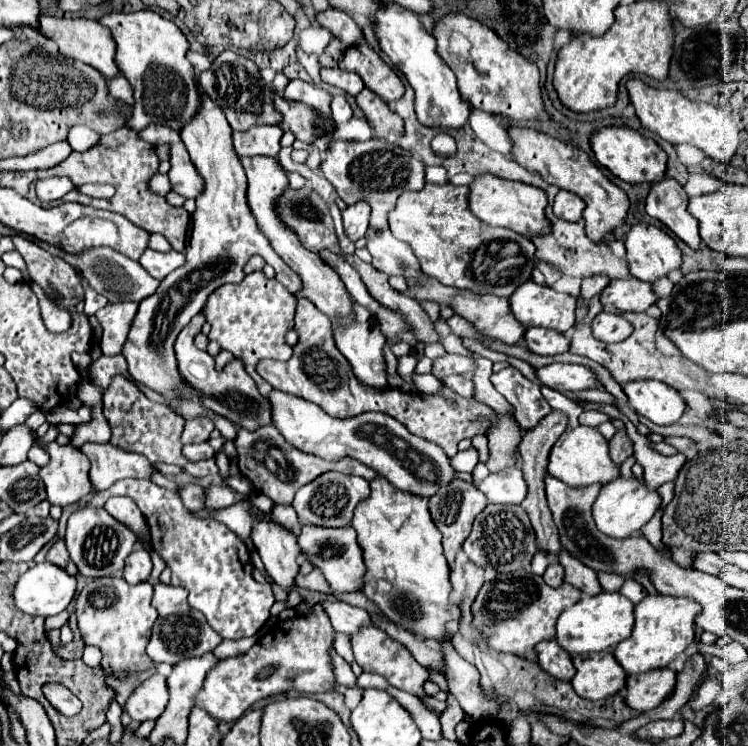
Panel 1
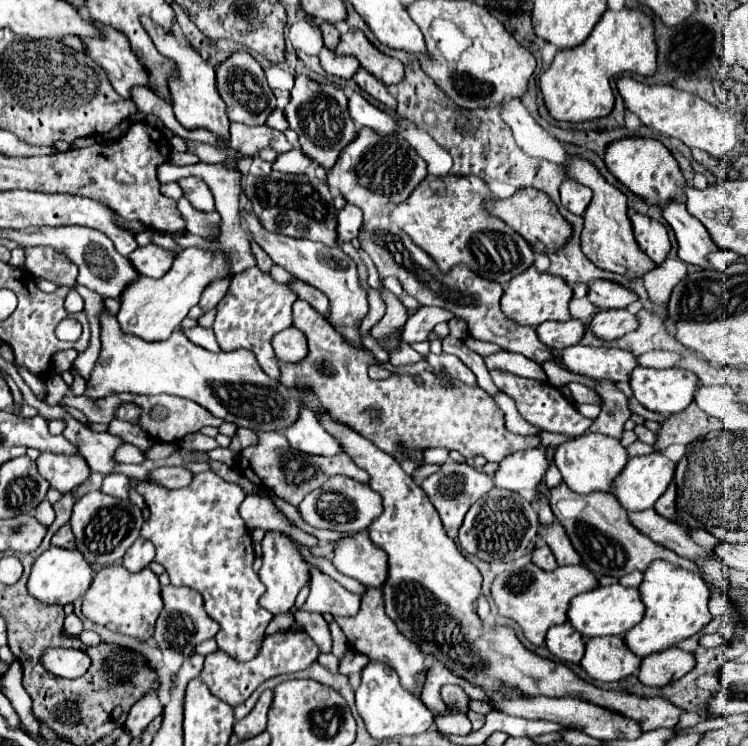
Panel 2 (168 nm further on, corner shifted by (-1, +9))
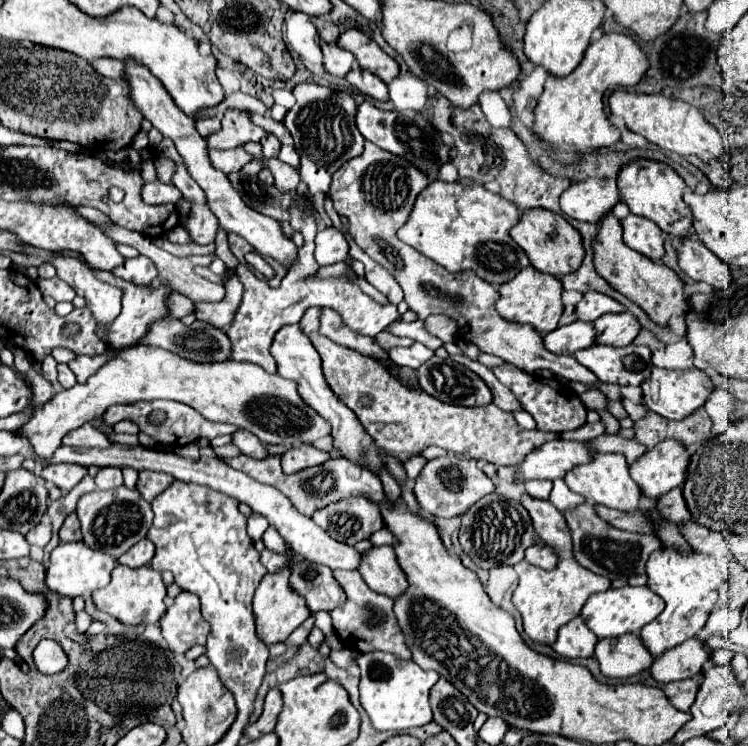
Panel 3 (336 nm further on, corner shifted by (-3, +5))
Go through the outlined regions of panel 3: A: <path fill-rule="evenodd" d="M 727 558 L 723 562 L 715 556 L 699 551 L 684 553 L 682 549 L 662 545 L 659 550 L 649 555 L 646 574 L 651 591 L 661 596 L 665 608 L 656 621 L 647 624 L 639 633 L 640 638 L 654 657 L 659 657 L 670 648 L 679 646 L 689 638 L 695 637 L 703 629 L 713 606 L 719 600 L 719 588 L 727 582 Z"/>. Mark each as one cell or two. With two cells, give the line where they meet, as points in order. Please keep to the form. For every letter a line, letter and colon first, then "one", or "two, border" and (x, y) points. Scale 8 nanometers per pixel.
A: one

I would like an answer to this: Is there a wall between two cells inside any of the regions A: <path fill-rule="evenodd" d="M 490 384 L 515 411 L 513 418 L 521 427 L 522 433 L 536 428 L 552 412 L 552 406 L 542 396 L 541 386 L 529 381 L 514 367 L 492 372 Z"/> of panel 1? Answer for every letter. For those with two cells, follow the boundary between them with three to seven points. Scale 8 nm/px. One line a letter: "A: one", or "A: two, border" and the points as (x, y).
A: one

